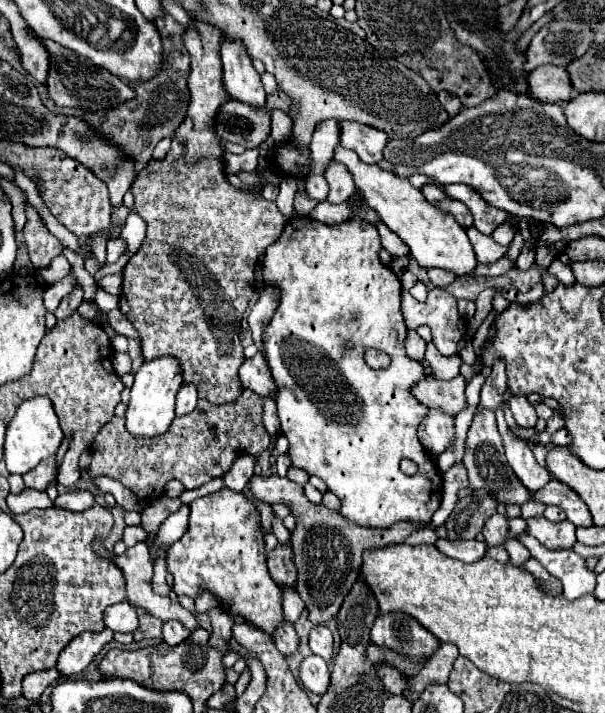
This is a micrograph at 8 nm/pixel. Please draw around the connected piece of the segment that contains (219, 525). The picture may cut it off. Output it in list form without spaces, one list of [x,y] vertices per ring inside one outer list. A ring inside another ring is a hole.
[[[221,490],[191,502],[189,528],[181,540],[169,548],[169,572],[173,574],[173,592],[197,598],[201,590],[215,594],[219,602],[229,604],[229,614],[241,614],[247,622],[263,628],[267,634],[283,622],[281,590],[271,580],[265,562],[265,542],[261,516],[255,500],[243,492]]]

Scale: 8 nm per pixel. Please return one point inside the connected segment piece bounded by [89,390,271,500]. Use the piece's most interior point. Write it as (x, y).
(198, 447)

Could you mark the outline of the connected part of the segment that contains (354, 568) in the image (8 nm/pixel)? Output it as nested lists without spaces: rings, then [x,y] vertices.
[[[253,476],[249,480],[249,484],[251,484],[253,496],[257,500],[263,500],[269,504],[281,502],[291,510],[291,514],[297,520],[295,530],[291,532],[293,560],[295,560],[297,574],[299,574],[295,588],[297,588],[301,600],[305,602],[309,622],[315,626],[337,616],[339,604],[343,602],[343,596],[347,596],[347,592],[351,590],[351,584],[355,584],[355,580],[361,572],[361,562],[363,562],[365,550],[401,544],[415,530],[421,530],[421,528],[431,524],[431,521],[427,524],[421,524],[421,522],[401,520],[401,522],[397,522],[385,530],[367,528],[367,526],[361,526],[361,524],[347,520],[337,510],[329,510],[323,504],[309,502],[303,494],[303,486],[291,482],[289,478]]]

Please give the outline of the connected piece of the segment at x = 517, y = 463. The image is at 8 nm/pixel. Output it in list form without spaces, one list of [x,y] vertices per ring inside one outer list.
[[[497,408],[497,424],[499,424],[499,432],[505,440],[505,454],[507,454],[507,462],[513,468],[515,476],[521,480],[521,484],[529,490],[529,492],[537,492],[539,488],[543,488],[549,480],[551,474],[547,468],[539,466],[529,444],[515,438],[503,418],[503,410]]]

